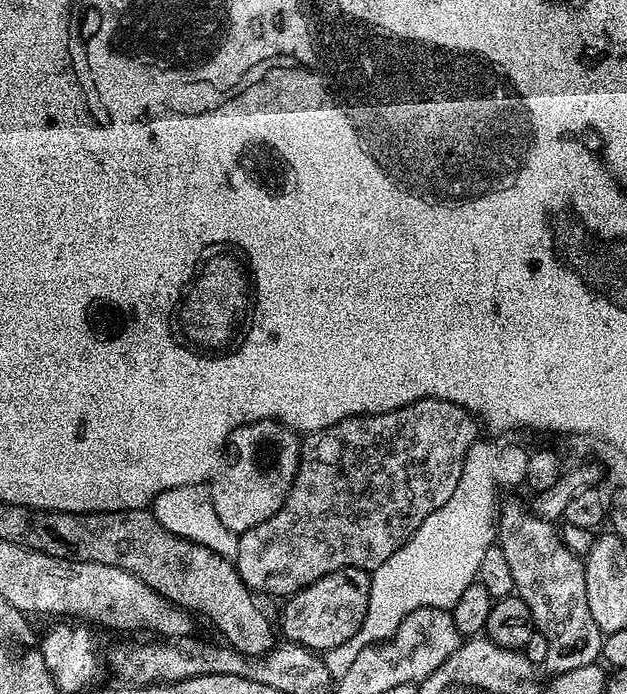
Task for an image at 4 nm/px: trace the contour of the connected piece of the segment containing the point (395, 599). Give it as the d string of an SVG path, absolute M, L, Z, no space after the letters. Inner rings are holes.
M477 439L476 443L470 446L462 466L462 478L458 478L458 487L454 490L454 494L450 494L446 506L438 506L434 509L426 518L426 522L418 526L416 533L399 550L390 554L390 558L386 558L384 564L379 564L371 573L370 602L366 606L366 618L362 626L353 636L345 638L342 646L331 649L327 653L328 672L333 678L346 674L347 668L364 648L382 644L391 639L398 630L399 624L412 611L419 608L450 610L458 602L462 590L466 590L466 586L470 586L476 580L478 566L482 566L482 557L488 548L493 547L498 536L498 503L496 504L498 485L494 473L500 448L484 439Z

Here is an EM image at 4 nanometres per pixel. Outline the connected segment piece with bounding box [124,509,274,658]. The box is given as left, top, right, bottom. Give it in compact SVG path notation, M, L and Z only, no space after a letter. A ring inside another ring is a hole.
M145 509L124 511L124 570L146 582L150 590L163 596L169 604L189 613L201 612L202 615L209 616L213 626L228 639L225 640L227 647L233 648L236 652L241 652L244 656L263 658L267 652L272 651L273 621L271 624L266 617L260 616L260 608L256 605L257 597L252 589L242 582L242 578L236 573L235 565L225 556L214 554L206 547L170 534Z

